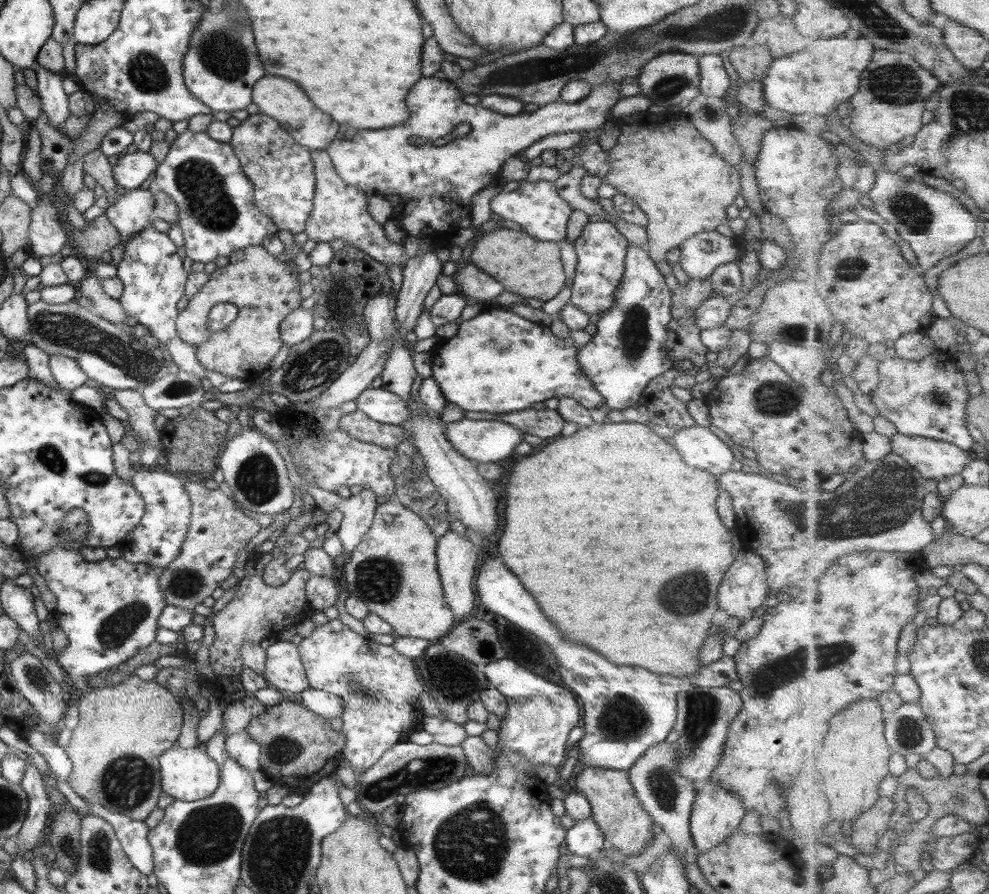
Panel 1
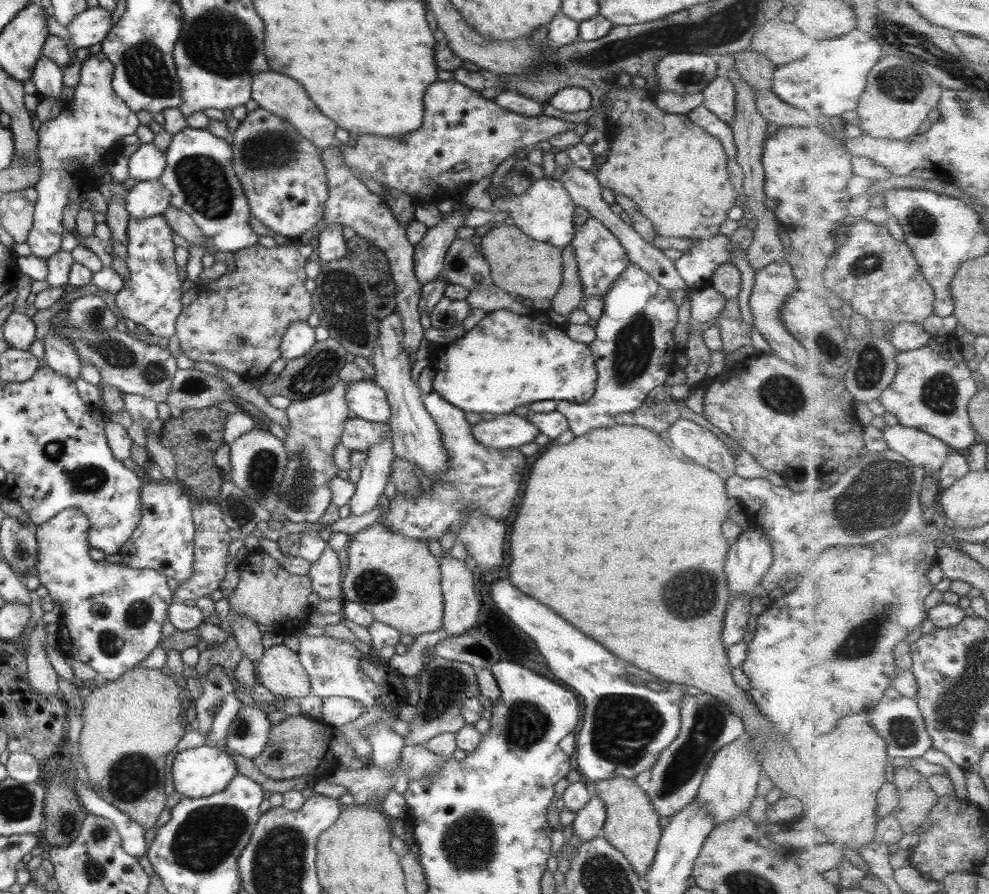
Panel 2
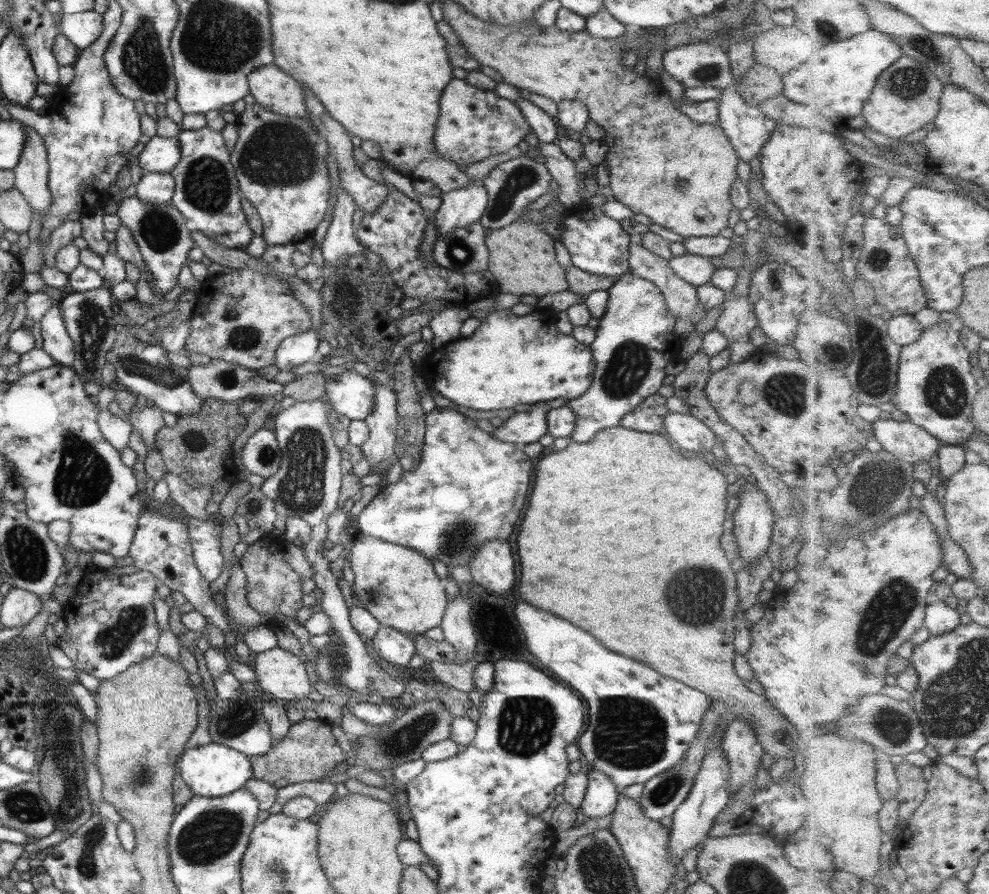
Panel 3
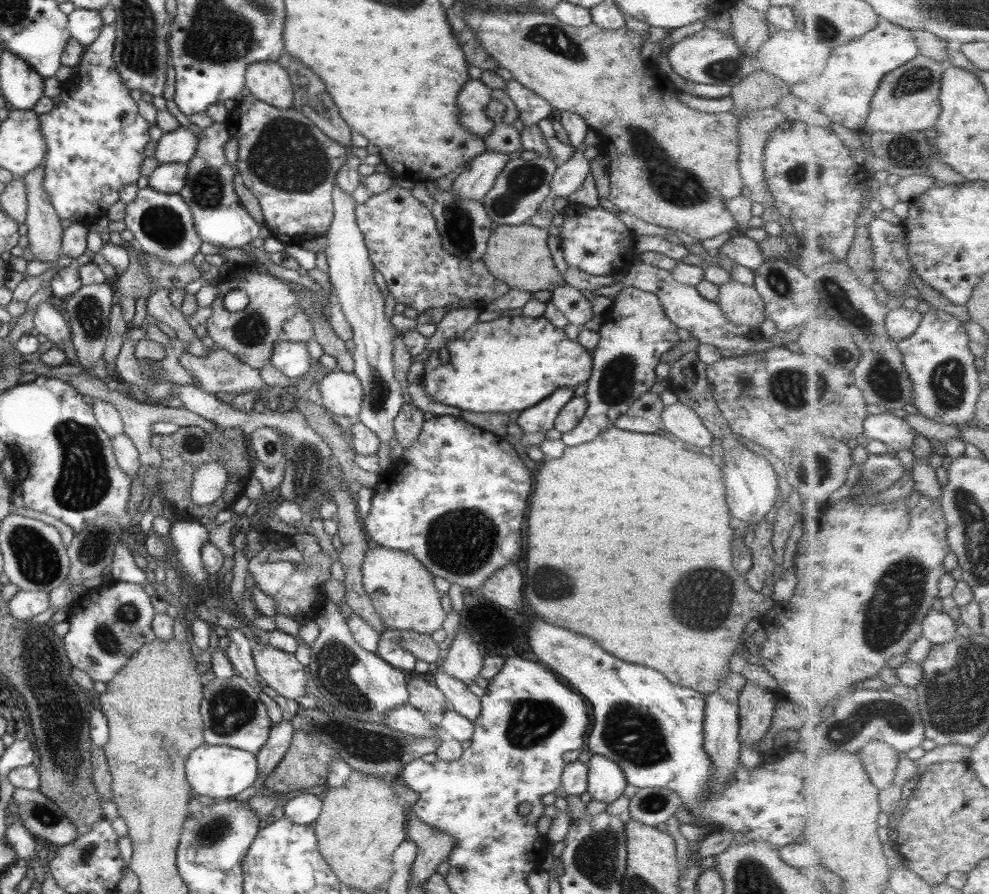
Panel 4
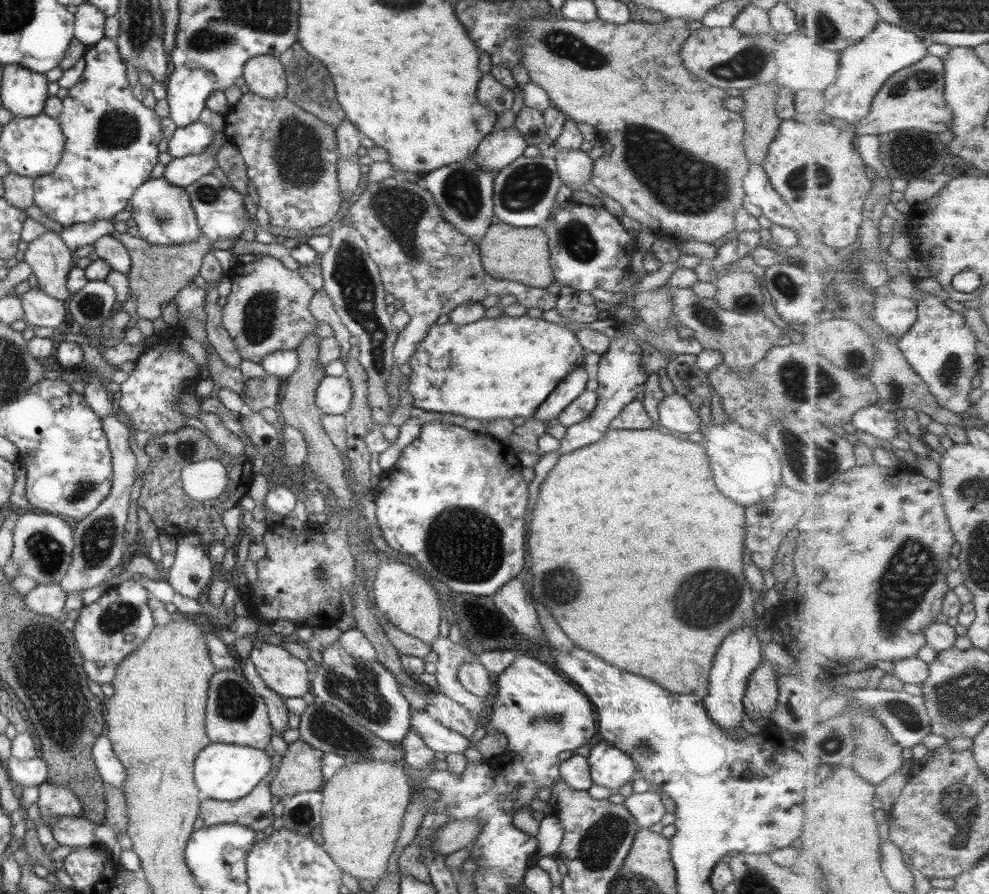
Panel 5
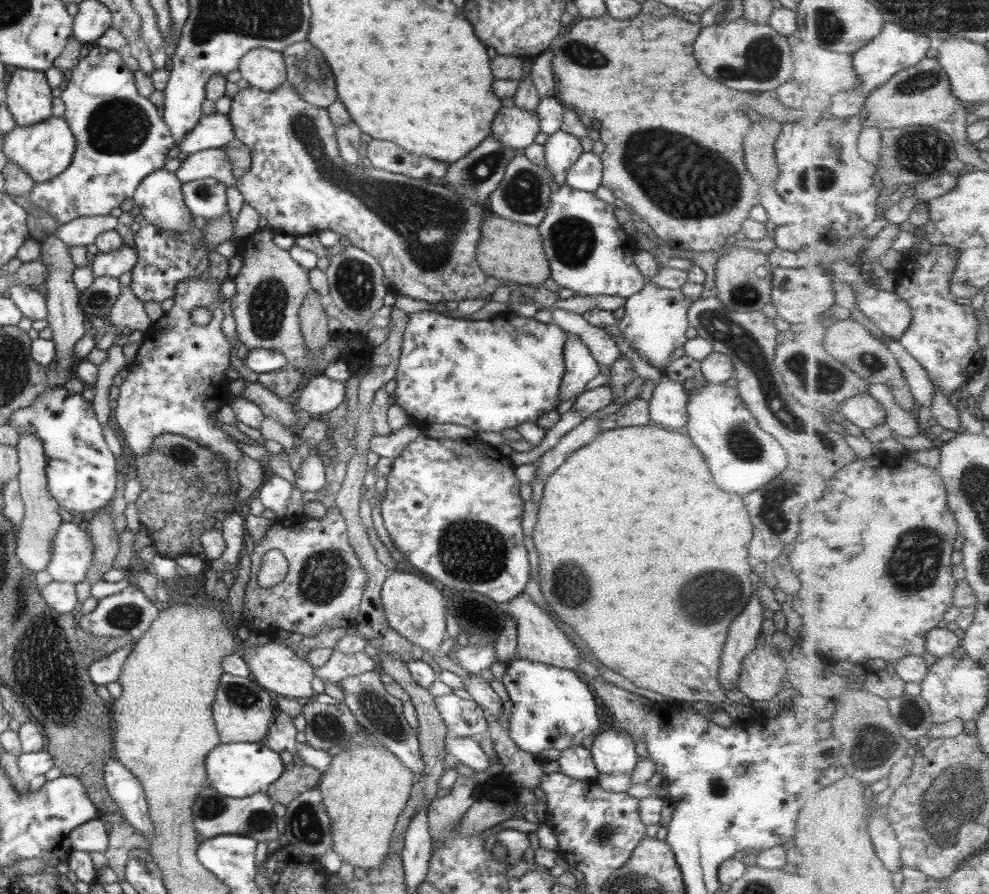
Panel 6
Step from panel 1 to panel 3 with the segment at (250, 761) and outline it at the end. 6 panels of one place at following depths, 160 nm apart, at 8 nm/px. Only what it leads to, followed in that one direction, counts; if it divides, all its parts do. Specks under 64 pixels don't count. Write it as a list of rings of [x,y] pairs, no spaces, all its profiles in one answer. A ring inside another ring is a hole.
[[[242,688],[239,690],[241,693],[237,697],[227,699],[227,701],[217,696],[211,701],[208,718],[210,740],[214,744],[221,744],[235,750],[247,758],[266,754],[272,746],[272,734],[269,732],[266,718],[262,715],[261,706]]]

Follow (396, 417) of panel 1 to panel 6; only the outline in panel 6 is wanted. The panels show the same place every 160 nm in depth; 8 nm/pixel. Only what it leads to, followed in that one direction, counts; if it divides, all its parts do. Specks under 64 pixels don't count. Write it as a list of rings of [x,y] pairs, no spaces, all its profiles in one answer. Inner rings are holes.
[[[323,374],[307,379],[299,397],[293,402],[294,409],[303,419],[325,417],[344,402],[344,381],[327,378]]]

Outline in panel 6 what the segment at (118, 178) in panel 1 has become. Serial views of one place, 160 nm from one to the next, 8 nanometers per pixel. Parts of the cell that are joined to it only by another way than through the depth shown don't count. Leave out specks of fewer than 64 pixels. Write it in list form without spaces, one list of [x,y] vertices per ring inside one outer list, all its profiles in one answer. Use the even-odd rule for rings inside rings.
[[[215,112],[202,116],[175,146],[179,153],[191,155],[200,150],[224,148],[231,140],[234,135],[230,120],[227,115]]]

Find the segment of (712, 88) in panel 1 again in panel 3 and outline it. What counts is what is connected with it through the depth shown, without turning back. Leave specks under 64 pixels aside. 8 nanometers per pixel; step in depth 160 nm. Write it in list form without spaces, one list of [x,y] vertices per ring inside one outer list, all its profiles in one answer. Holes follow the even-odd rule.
[[[732,87],[720,89],[716,101],[718,126],[725,132],[738,160],[749,164],[752,158],[760,154],[761,148],[769,140],[771,131],[775,128],[776,123],[767,119],[756,105],[748,104],[747,99],[739,96],[738,92]]]

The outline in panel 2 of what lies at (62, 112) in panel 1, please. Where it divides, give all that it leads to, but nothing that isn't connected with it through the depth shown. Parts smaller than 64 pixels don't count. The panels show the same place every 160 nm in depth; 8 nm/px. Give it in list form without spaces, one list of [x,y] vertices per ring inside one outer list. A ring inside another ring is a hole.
[[[44,58],[37,59],[30,78],[36,88],[36,95],[40,98],[57,98],[63,90],[62,72],[51,60]]]

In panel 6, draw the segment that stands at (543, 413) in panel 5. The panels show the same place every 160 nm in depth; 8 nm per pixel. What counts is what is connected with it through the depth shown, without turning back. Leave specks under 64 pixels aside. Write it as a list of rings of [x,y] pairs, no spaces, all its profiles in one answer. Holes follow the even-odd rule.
[[[568,334],[563,349],[564,375],[558,388],[557,398],[567,402],[581,394],[583,387],[599,373],[598,364],[578,336]]]

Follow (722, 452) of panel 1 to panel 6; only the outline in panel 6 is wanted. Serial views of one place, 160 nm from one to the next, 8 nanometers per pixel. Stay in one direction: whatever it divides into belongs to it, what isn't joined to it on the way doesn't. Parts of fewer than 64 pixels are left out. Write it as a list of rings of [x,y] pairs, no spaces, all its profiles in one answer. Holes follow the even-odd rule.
[[[662,376],[648,402],[651,423],[667,430],[682,431],[687,424],[687,401],[688,394],[682,386]]]

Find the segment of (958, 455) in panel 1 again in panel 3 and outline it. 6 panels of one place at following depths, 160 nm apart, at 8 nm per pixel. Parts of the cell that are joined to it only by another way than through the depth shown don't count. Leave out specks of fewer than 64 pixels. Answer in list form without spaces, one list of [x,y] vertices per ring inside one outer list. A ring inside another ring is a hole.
[[[879,420],[874,424],[874,435],[879,439],[885,450],[896,455],[898,459],[912,464],[931,460],[933,454],[939,454],[942,442],[922,426],[910,421],[897,422],[897,420]]]

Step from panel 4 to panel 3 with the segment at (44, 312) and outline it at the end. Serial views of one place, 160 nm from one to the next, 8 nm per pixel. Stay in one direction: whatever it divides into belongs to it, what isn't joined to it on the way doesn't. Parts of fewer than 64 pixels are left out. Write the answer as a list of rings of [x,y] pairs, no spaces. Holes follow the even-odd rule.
[[[57,303],[39,320],[42,349],[55,365],[69,367],[74,359],[74,344],[68,337]]]

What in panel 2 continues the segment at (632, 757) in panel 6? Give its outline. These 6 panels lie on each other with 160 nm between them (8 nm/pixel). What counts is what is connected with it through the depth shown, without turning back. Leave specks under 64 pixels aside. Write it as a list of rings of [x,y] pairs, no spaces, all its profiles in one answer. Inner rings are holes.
[[[591,793],[588,803],[579,812],[575,813],[571,823],[572,834],[578,840],[587,841],[600,836],[602,824],[605,820],[605,811],[602,802]]]

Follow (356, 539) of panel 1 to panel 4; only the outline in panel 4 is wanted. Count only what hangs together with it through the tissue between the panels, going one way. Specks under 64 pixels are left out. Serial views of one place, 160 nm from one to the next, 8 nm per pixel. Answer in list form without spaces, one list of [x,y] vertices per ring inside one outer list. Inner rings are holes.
[[[335,186],[331,192],[333,217],[325,236],[327,246],[324,250],[327,261],[327,276],[330,286],[335,289],[345,320],[352,330],[354,367],[352,373],[362,386],[363,400],[358,420],[377,438],[378,444],[387,444],[394,438],[393,421],[402,406],[403,394],[400,384],[395,380],[392,365],[392,338],[398,333],[383,314],[384,300],[373,281],[374,268],[367,256],[363,237],[355,224],[355,201],[351,195],[341,193]]]

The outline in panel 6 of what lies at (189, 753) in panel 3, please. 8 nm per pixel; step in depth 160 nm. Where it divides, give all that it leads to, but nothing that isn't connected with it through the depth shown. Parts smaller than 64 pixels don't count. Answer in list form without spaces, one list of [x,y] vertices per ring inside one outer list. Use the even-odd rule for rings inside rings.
[[[257,742],[219,744],[205,758],[206,784],[212,792],[229,798],[244,799],[254,792],[263,792],[279,778],[284,765],[275,751]]]

